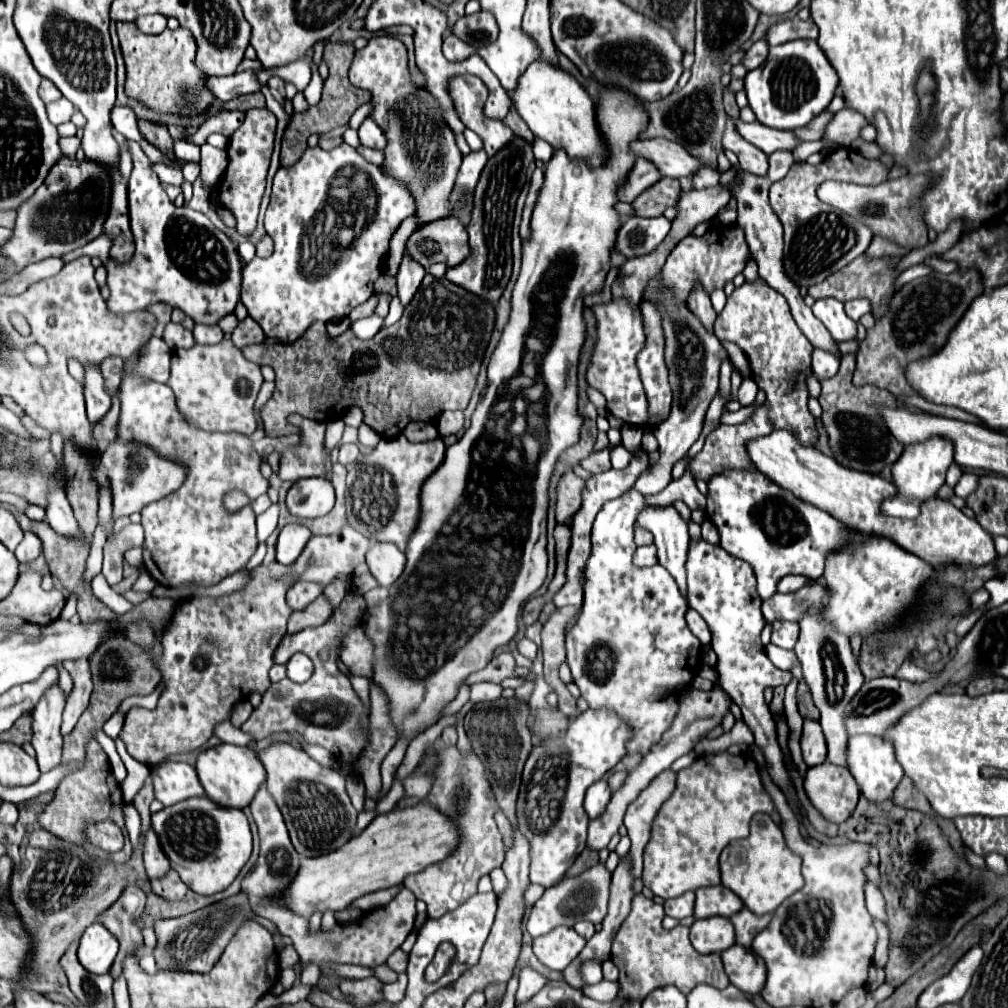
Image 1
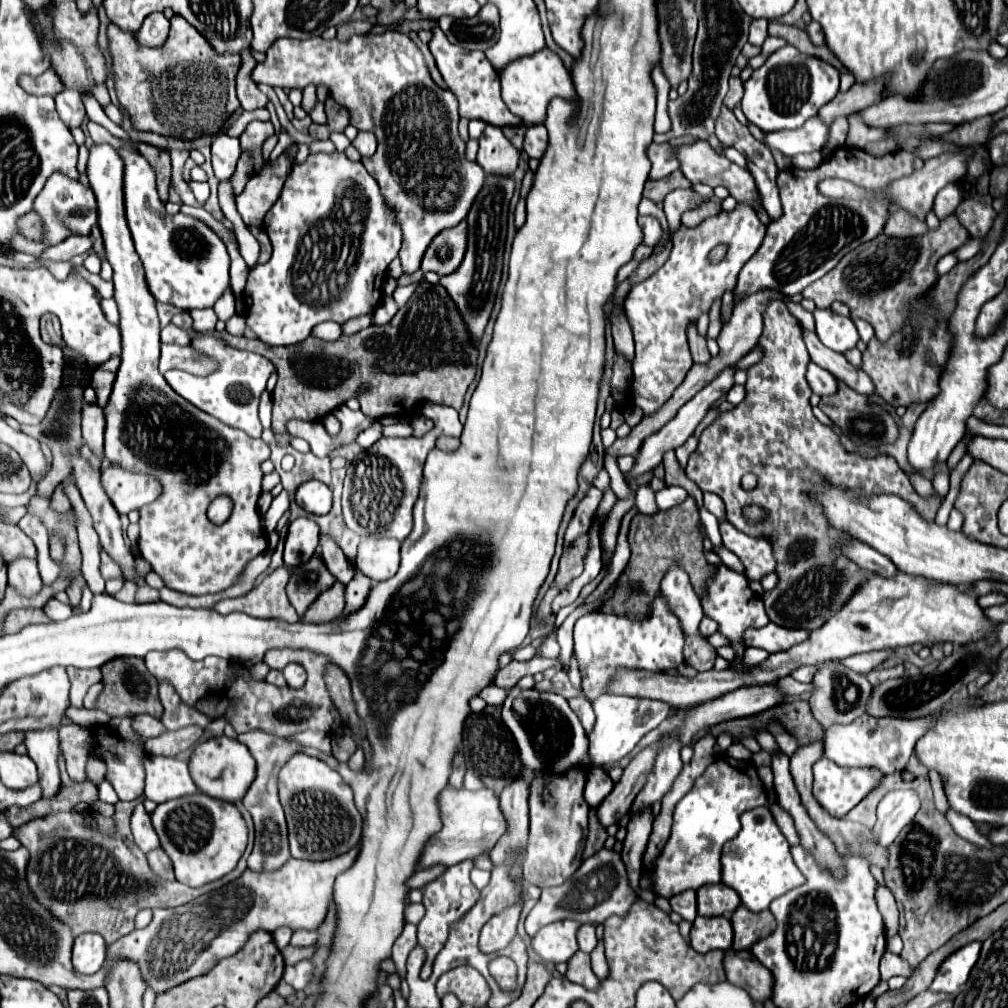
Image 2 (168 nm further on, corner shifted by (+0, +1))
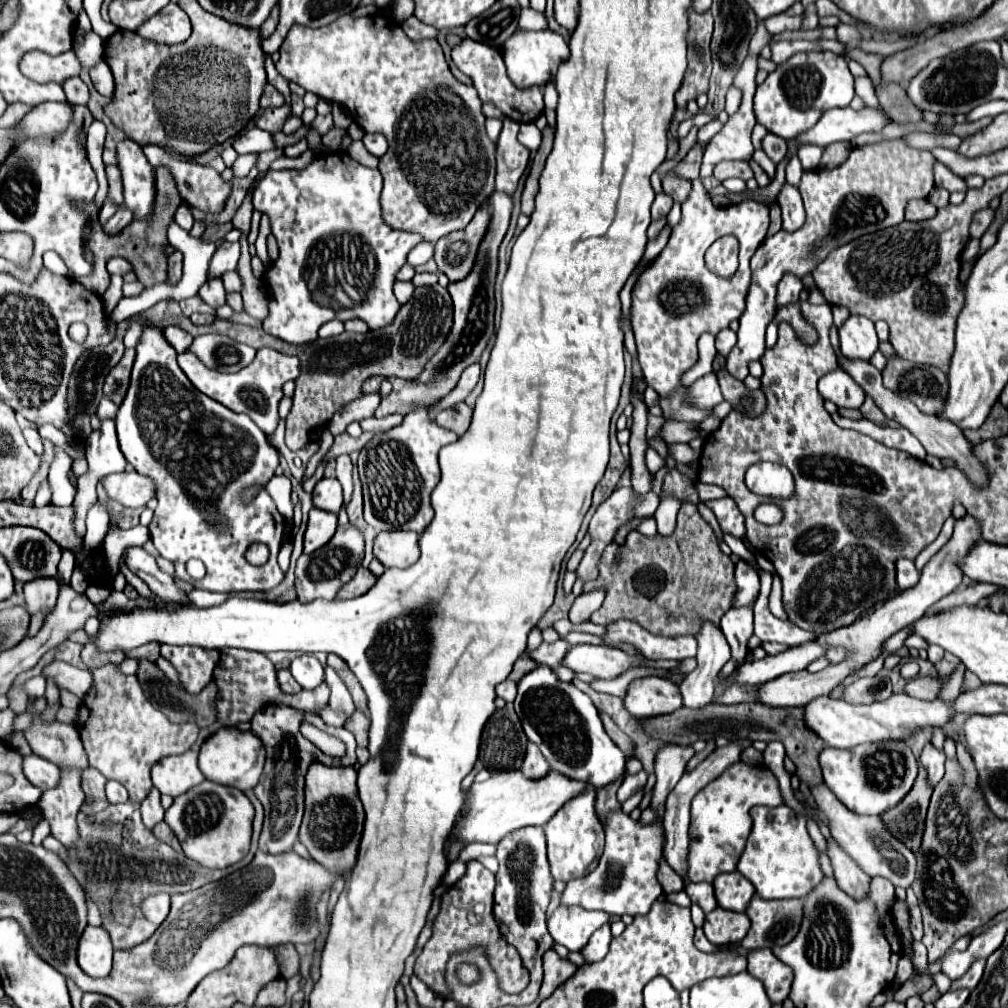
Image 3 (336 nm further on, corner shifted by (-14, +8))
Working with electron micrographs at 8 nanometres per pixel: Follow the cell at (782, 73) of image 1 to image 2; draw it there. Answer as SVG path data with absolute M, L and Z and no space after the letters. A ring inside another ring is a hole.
M786 44L784 48L770 54L764 66L754 70L752 76L744 82L744 98L740 108L744 116L762 132L800 128L808 118L816 116L820 106L836 96L838 84L838 68L820 58L804 56L796 46Z

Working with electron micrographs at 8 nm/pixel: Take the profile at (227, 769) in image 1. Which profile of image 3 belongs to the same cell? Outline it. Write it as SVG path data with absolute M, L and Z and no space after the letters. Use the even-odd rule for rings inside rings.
M222 727L214 735L210 735L202 743L198 757L200 771L208 781L236 787L240 791L252 789L258 783L264 769L264 761L266 761L266 751L262 741L252 731L240 731L236 727Z

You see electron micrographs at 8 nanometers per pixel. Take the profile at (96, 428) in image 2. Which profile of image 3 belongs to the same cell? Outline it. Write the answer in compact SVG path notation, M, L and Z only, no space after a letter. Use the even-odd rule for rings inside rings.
M102 421L100 429L90 435L90 439L86 441L86 459L90 465L86 483L90 485L96 485L98 479L110 473L120 473L126 469L128 461L118 447L114 421Z

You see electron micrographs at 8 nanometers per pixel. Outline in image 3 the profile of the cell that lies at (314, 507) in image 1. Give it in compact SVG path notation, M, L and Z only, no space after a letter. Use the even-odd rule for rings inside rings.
M320 479L314 487L312 501L316 509L338 513L342 507L342 487L336 479Z

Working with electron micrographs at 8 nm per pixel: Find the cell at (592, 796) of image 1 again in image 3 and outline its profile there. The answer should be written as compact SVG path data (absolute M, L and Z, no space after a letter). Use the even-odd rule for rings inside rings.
M538 665L526 673L518 681L518 697L514 707L528 739L538 743L552 769L562 771L572 779L590 783L592 787L604 787L624 773L624 753L614 747L614 741L606 735L592 699L572 683L560 681L554 675L554 669Z

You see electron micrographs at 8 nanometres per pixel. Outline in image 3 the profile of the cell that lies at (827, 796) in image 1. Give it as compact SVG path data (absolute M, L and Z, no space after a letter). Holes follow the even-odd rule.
M904 741L864 743L852 751L824 747L818 757L824 783L842 805L858 815L880 815L904 799L918 775L918 761Z

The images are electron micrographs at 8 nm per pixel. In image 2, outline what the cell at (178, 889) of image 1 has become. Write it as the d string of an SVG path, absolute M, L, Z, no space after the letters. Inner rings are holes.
M162 848L158 850L152 850L148 854L148 864L152 866L152 872L164 880L174 880L174 874L172 874L172 862L170 858L166 856L166 852Z

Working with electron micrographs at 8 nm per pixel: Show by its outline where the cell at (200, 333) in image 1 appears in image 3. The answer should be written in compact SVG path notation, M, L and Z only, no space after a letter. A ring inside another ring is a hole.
M208 279L208 281L200 287L198 295L200 295L202 301L208 303L212 309L216 309L218 305L224 305L224 303L226 303L226 301L224 301L226 291L224 291L220 279Z

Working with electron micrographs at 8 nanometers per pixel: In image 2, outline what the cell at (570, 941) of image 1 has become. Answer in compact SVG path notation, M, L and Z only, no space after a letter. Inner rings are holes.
M560 920L544 926L540 932L536 932L536 936L532 936L532 950L546 964L568 962L578 952L578 926L580 924L574 920Z

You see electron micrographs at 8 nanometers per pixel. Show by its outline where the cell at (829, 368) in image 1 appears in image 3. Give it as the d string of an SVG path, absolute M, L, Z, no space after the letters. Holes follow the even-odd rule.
M842 369L824 375L818 381L818 391L822 399L832 401L836 407L846 407L846 409L858 409L866 397L862 387L856 385L854 379Z

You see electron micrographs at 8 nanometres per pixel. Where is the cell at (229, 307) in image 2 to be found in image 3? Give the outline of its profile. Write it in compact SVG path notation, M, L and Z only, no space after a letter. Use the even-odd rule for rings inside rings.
M226 271L226 273L222 273L222 277L220 277L220 279L222 279L222 283L224 283L224 289L226 289L226 291L240 291L240 287L242 287L238 273Z

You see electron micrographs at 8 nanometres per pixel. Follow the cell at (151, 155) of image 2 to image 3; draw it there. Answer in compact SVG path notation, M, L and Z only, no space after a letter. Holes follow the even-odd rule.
M158 167L156 171L156 199L154 199L154 207L152 207L152 215L150 219L134 219L126 229L122 229L118 235L106 235L100 227L100 223L88 223L84 229L84 239L86 245L92 249L94 253L94 271L86 277L78 277L78 283L82 283L88 291L94 291L96 295L104 295L104 291L108 289L108 271L104 271L104 265L110 257L124 257L134 265L134 271L138 275L138 281L144 287L152 287L156 283L166 283L166 255L164 255L164 245L168 245L166 239L166 227L172 221L176 209L180 207L182 199L176 191L176 183L172 179L172 175L168 173L168 169Z

